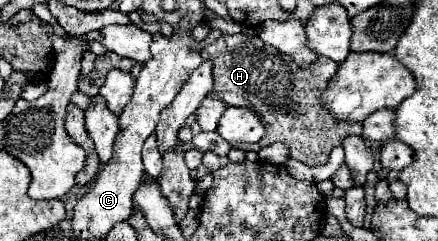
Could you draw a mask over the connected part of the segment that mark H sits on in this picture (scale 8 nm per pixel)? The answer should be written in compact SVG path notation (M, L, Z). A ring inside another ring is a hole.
M220 35L214 43L202 49L204 59L214 61L214 93L234 107L248 107L264 123L266 137L260 139L262 147L284 143L292 159L310 167L328 163L330 149L340 145L348 135L360 135L362 125L354 121L334 119L320 103L320 93L328 85L338 63L328 57L318 57L312 65L300 67L296 61L280 53L276 47L266 45L258 35Z

